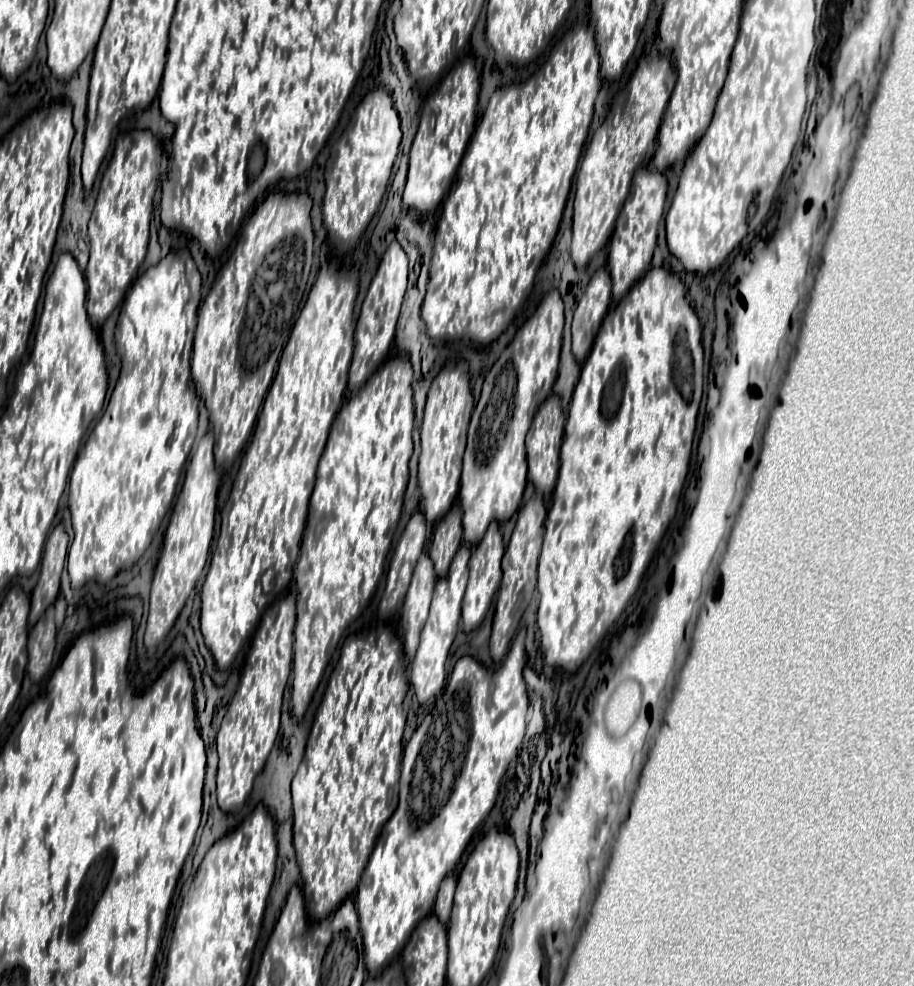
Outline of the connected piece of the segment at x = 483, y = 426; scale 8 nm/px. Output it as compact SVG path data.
M552 289L542 297L534 315L516 331L510 345L502 351L502 355L486 375L480 401L474 407L468 427L468 447L464 453L460 483L464 541L468 541L470 545L476 545L482 539L482 533L492 519L508 521L510 515L518 509L526 485L524 437L530 429L538 405L548 395L546 377L550 377L552 391L558 371L562 327L564 303L560 299L560 293Z

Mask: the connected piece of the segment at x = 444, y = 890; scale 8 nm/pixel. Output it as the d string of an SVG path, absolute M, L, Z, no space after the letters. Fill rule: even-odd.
M448 875L440 889L438 889L438 897L434 903L434 913L442 923L448 923L450 919L450 909L452 909L452 895L454 895L454 887L456 887L456 877Z

